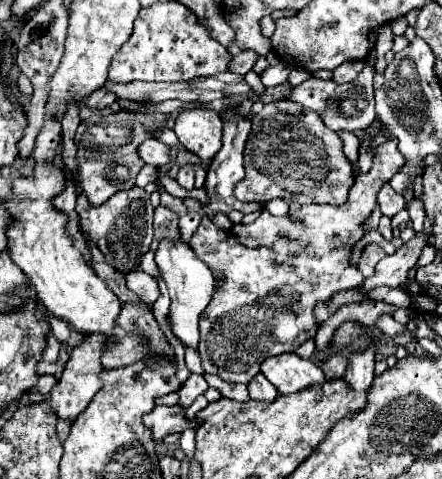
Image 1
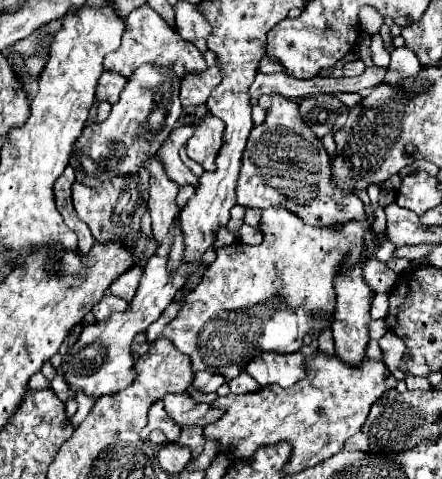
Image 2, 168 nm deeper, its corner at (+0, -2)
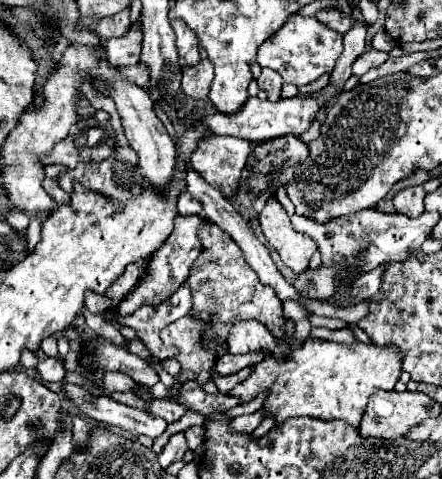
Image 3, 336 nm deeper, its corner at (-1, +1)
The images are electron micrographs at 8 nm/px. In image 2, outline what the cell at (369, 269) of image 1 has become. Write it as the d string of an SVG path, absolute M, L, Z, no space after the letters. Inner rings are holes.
M372 257L370 261L366 261L362 265L362 271L364 271L366 285L372 291L376 291L376 293L390 293L396 287L398 275L386 263L378 261L376 257Z

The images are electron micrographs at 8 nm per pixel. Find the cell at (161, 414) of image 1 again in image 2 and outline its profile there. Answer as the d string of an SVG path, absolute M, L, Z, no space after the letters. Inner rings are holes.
M190 393L166 395L164 407L178 427L206 427L210 423L216 423L222 415L222 409L198 403Z

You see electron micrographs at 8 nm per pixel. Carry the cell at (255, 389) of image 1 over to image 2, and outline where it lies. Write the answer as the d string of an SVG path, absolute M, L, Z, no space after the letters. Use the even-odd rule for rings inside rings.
M246 373L238 375L238 379L232 379L228 385L230 385L230 391L236 393L236 395L246 395L246 393L254 393L254 391L260 391L260 389L262 389L262 387L260 387L250 375L246 375Z

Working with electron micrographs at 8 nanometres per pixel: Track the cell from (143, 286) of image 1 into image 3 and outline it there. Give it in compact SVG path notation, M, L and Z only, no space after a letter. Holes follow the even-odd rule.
M129 264L129 266L125 268L123 276L119 276L119 280L115 280L115 284L111 284L111 288L107 288L105 296L109 296L109 298L115 300L115 302L123 300L123 296L137 284L139 274L141 274L139 266L137 266L137 264Z

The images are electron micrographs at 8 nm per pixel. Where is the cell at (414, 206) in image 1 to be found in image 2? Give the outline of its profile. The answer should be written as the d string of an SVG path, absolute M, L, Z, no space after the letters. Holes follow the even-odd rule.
M268 207L266 211L262 211L260 229L264 243L256 247L250 247L236 239L232 245L216 249L216 259L204 271L200 285L186 295L178 315L162 331L166 339L170 339L182 353L192 359L194 371L218 373L226 377L226 381L230 381L238 377L246 369L246 363L250 363L250 359L260 353L298 351L302 347L302 339L314 329L316 323L334 317L334 277L362 261L366 253L364 235L370 233L370 223L350 221L340 227L310 227L284 207Z

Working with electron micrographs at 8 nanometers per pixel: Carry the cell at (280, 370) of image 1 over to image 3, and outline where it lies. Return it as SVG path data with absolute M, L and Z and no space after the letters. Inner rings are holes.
M233 320L233 328L227 336L227 350L231 354L247 354L247 352L257 352L263 346L269 346L273 350L273 356L283 360L291 348L289 346L275 346L275 338L263 324L257 320Z

